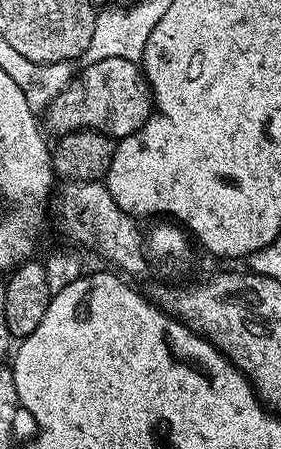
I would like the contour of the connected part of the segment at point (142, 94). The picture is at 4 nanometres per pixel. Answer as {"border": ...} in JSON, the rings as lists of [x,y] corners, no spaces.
{"border":[[[101,59],[100,62],[88,64],[74,74],[72,80],[63,91],[45,110],[45,125],[55,132],[55,135],[72,133],[78,129],[92,129],[98,133],[104,133],[109,138],[118,139],[133,135],[149,119],[153,112],[153,98],[151,88],[147,86],[147,79],[143,76],[143,70],[136,63],[128,59]]]}

